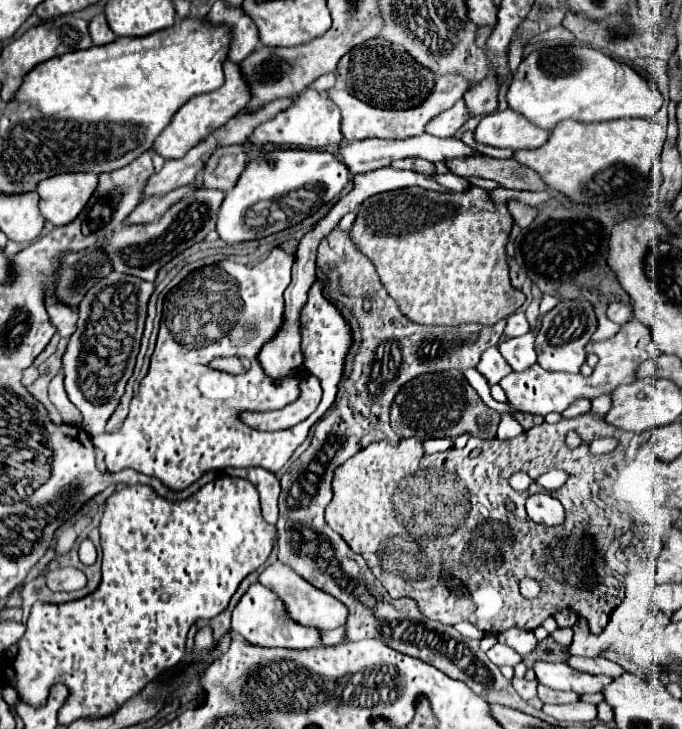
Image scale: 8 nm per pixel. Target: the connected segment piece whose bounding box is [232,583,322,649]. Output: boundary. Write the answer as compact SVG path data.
M252 583L242 595L240 603L232 611L232 631L240 633L248 643L260 647L284 647L284 649L312 649L322 645L322 631L316 627L304 627L296 623L280 597L260 583Z

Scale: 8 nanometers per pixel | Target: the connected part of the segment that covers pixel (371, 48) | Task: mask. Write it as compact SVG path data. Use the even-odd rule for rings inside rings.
M368 39L362 45L350 49L340 59L338 75L352 95L380 109L408 109L418 105L434 85L434 73L420 69L420 65L416 65L416 61L408 57L400 45L392 45L384 39Z

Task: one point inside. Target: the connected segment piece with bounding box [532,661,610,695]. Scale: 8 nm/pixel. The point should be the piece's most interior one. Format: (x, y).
(556, 675)

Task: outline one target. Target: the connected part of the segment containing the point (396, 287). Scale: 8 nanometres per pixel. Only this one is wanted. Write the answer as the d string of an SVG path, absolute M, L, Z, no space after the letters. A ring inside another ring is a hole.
M420 187L394 189L368 197L352 227L352 241L372 259L388 293L398 301L402 313L416 323L428 325L460 325L480 321L492 325L512 315L522 303L524 295L510 285L504 243L512 229L512 217L506 205L490 201L488 193L472 187L470 193L436 193Z

